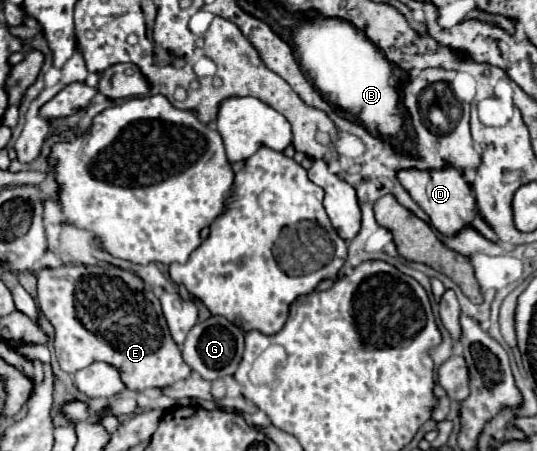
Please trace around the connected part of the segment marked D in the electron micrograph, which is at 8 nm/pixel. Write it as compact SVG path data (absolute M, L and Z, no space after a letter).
M446 167L442 171L404 169L398 173L398 179L404 185L404 189L412 195L412 199L426 211L426 215L430 217L430 225L446 237L458 235L462 229L470 227L472 221L480 215L476 209L476 197L472 195L470 185L462 177L462 173L454 167Z

